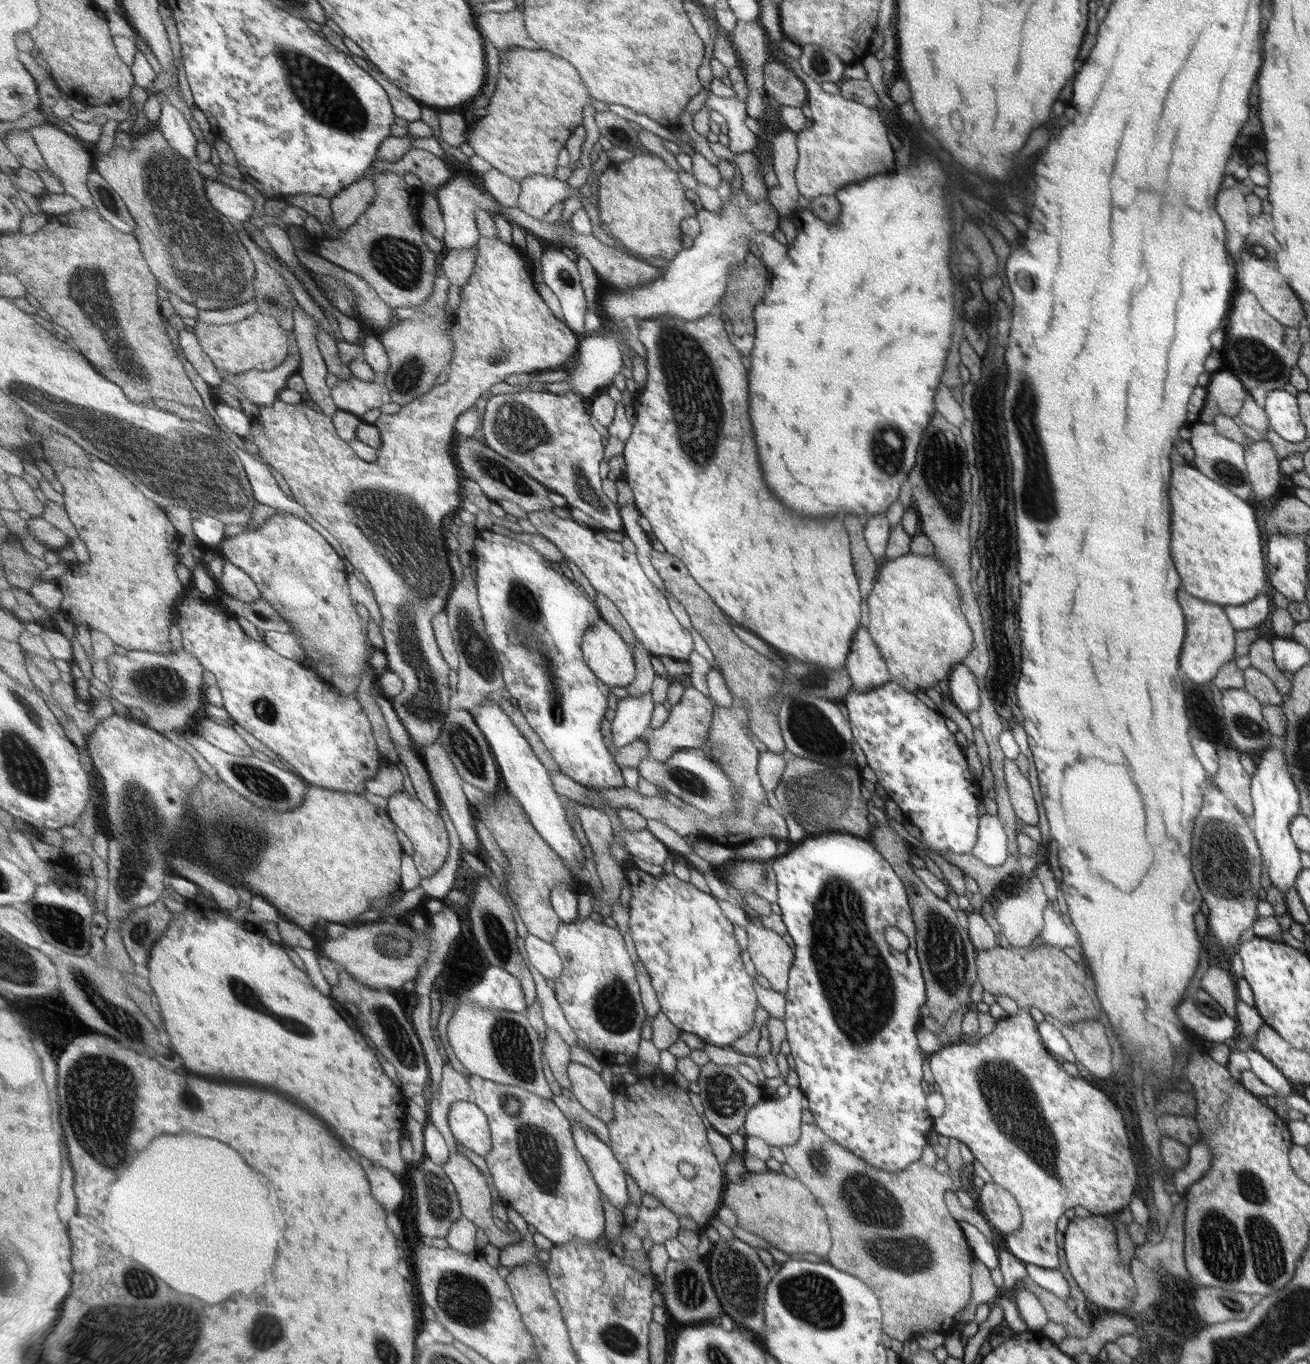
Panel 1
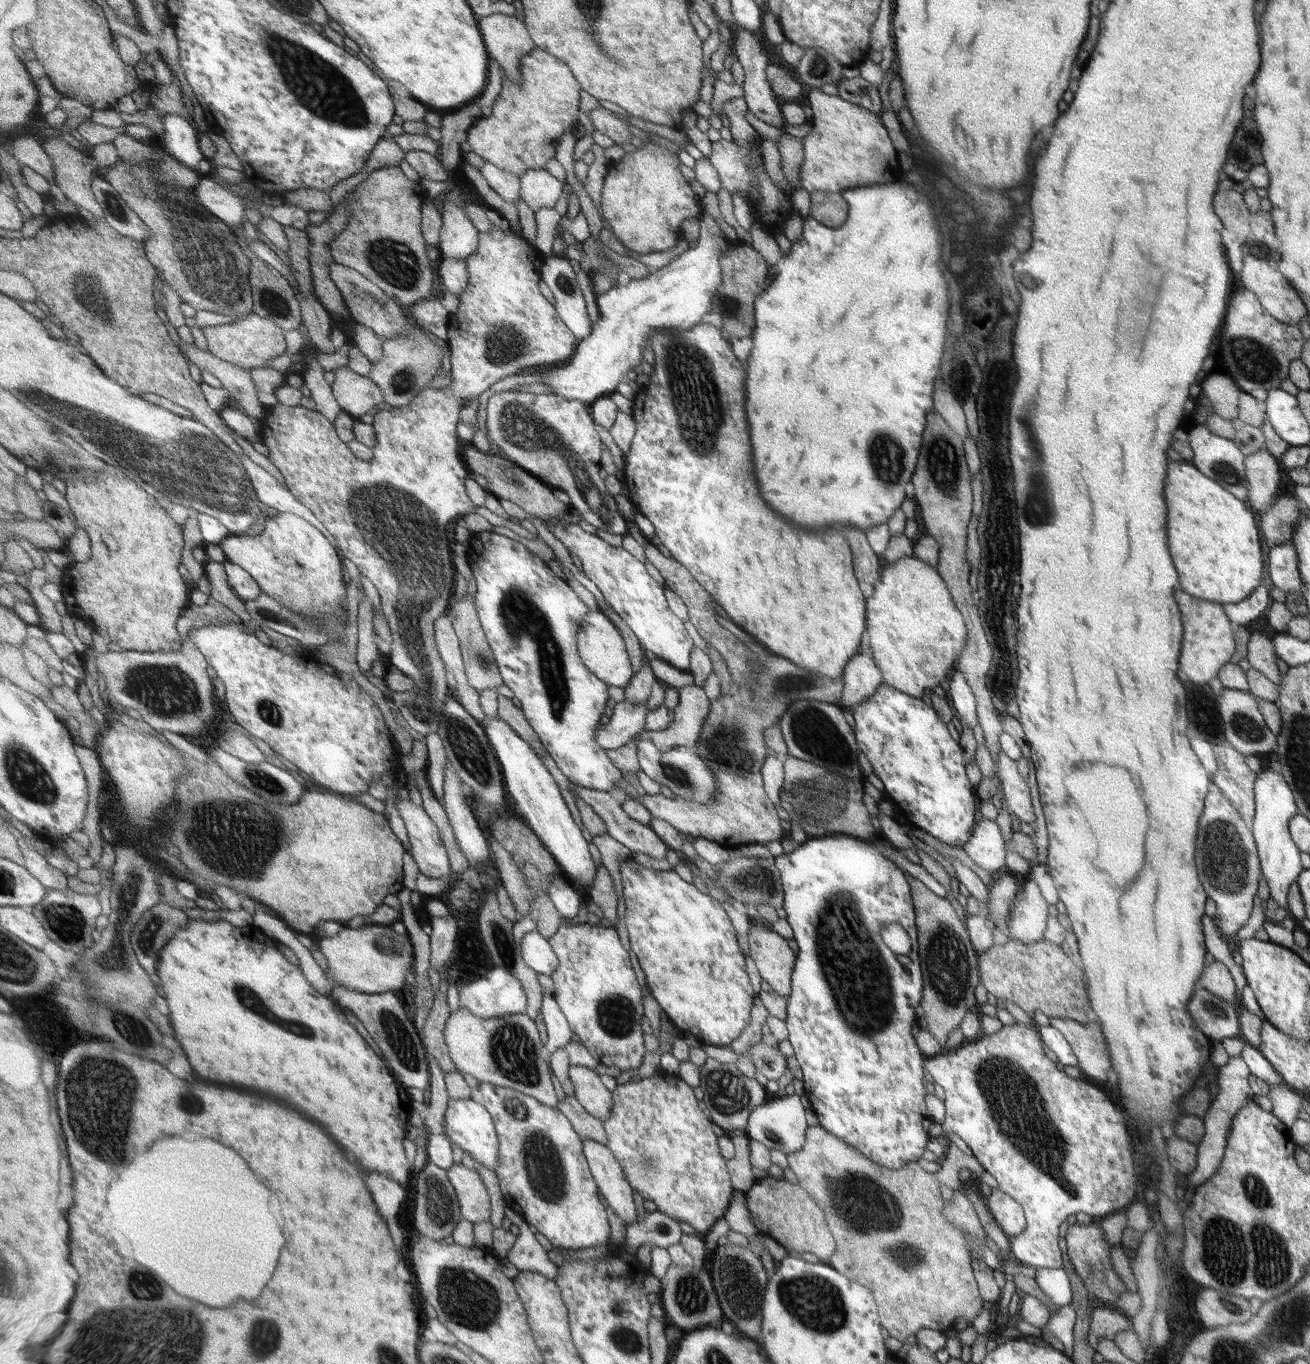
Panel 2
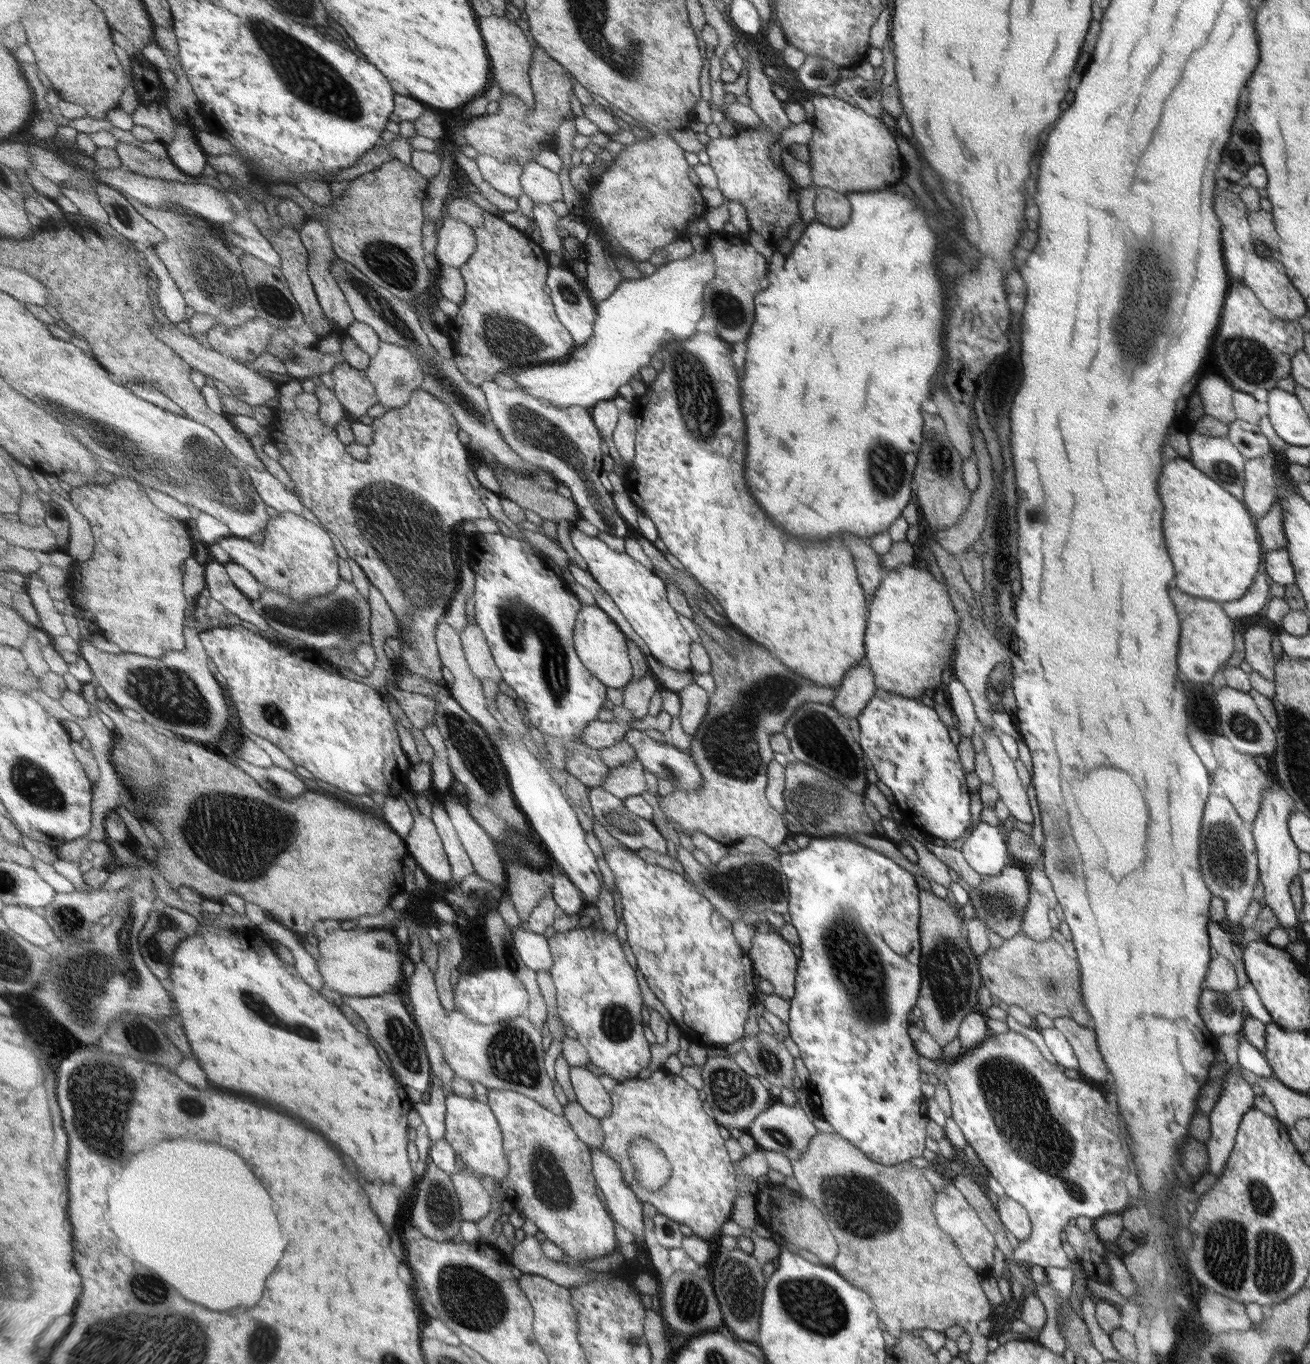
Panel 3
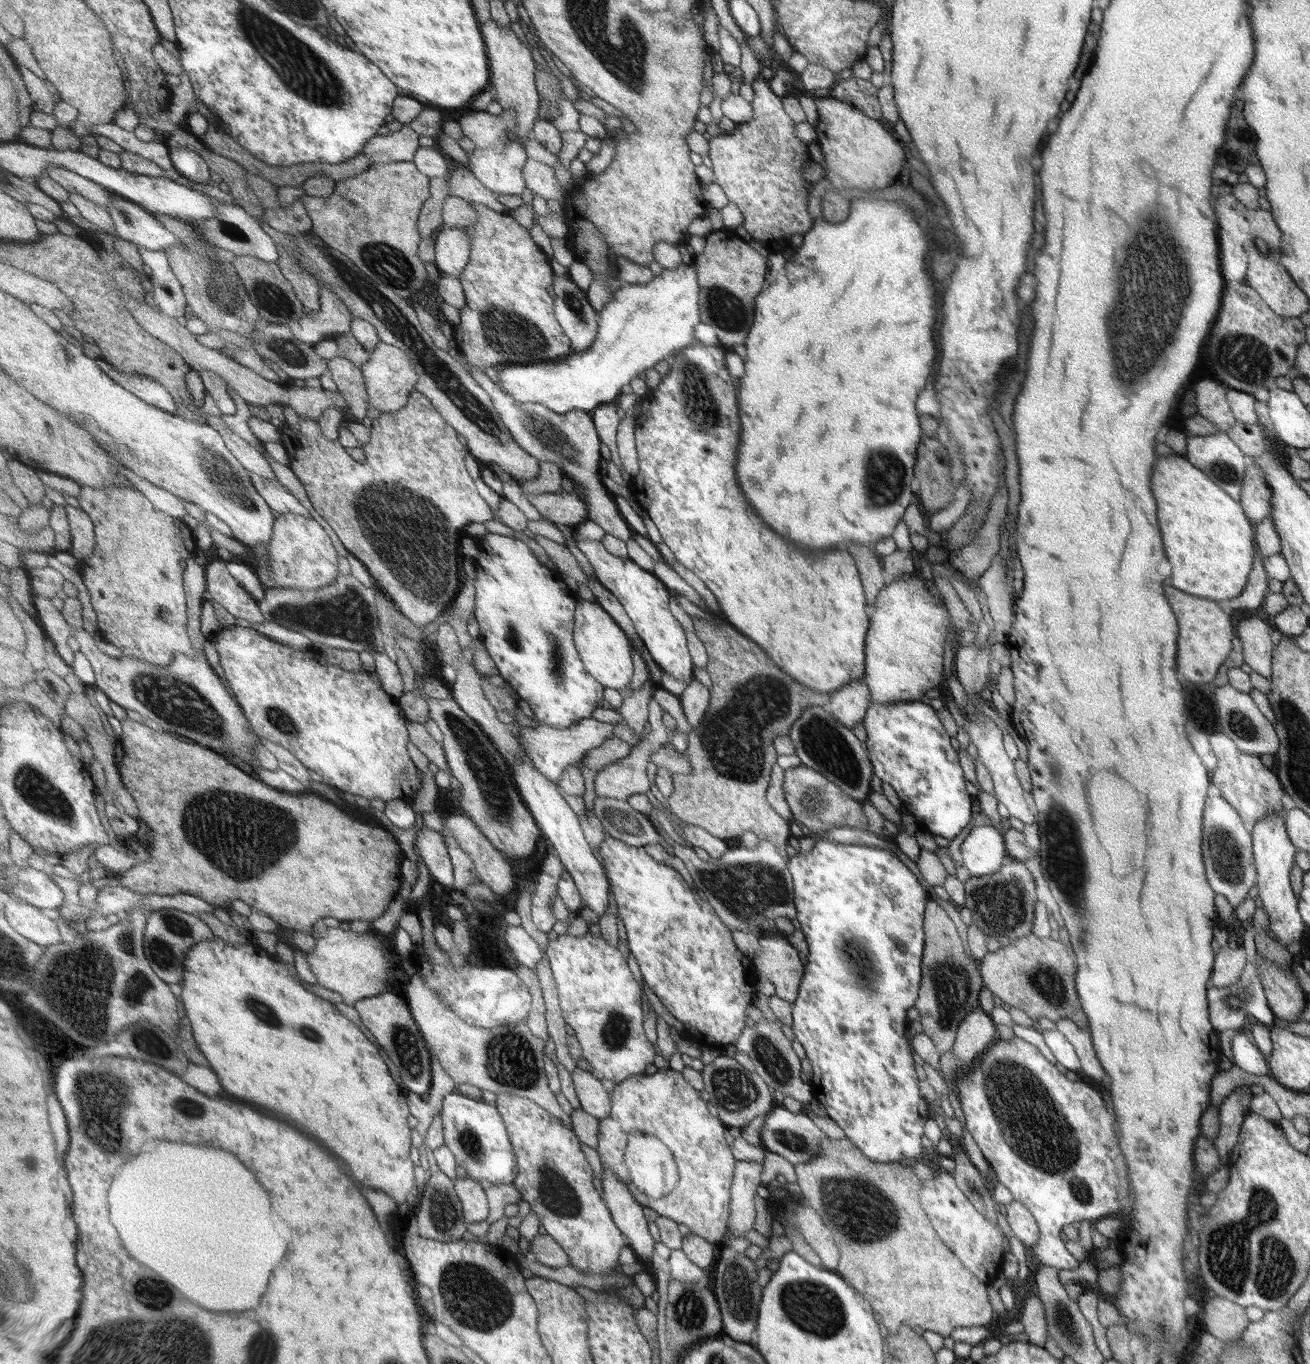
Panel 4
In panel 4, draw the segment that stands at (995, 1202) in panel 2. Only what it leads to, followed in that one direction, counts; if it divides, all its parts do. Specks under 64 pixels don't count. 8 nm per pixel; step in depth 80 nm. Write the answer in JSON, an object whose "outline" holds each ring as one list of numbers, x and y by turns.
{"outline":[[1011,1201,1004,1204,1005,1218,1011,1232,1024,1246,1033,1245,1038,1240,1038,1223,1022,1203]]}

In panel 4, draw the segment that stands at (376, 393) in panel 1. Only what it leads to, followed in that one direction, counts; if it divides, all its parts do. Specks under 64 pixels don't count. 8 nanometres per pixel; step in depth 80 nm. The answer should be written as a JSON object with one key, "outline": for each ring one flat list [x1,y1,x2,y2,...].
{"outline":[[338,356,330,360,329,373,334,383,338,386,338,393,347,399,351,414,359,422,367,418,370,400,363,378,362,367,350,363,344,357]]}

